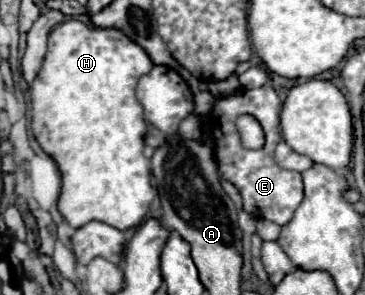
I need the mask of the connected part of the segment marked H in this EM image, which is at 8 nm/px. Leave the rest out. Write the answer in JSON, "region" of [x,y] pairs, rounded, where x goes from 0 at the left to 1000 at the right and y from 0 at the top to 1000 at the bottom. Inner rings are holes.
{"region":[[[175,71],[132,119],[121,214],[82,295],[88,451],[110,498],[159,553],[170,586],[159,715],[203,776],[247,749],[279,749],[345,783],[384,763],[400,736],[422,647],[411,627],[411,559],[389,519],[405,431],[395,369],[373,336],[373,281],[416,227],[422,214],[405,180],[323,98],[274,98],[219,71]]]}

